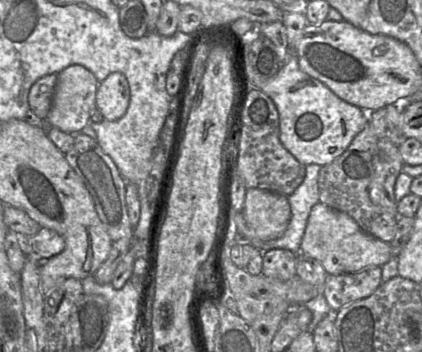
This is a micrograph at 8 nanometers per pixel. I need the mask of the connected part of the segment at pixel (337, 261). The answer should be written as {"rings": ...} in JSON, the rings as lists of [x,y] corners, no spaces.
{"rings":[[[322,202],[315,204],[310,211],[300,253],[318,260],[328,275],[360,272],[369,267],[382,266],[391,258],[389,243],[364,232],[347,213]]]}

